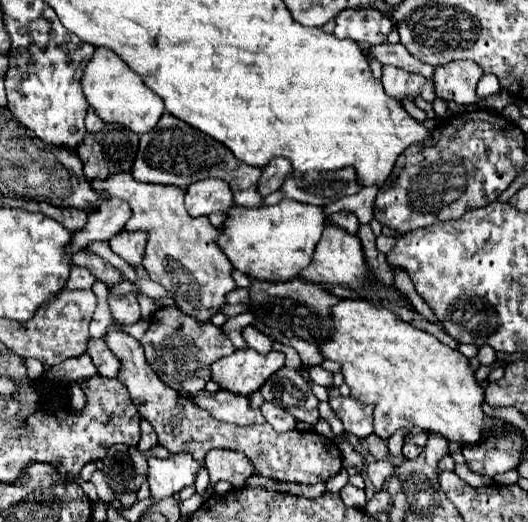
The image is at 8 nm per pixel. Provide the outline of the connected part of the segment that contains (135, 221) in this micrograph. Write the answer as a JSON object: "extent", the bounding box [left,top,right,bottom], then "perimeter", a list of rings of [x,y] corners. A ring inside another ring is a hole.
{"extent":[89,172,235,322],"perimeter":[[[121,172],[121,174],[109,174],[105,180],[95,178],[89,182],[91,190],[97,194],[107,194],[113,198],[121,198],[131,206],[131,218],[125,224],[127,232],[135,230],[145,230],[149,234],[147,238],[147,250],[145,250],[145,270],[149,272],[149,278],[159,282],[163,288],[167,288],[175,298],[175,304],[189,316],[197,318],[199,322],[207,322],[219,308],[219,304],[225,302],[225,294],[235,288],[233,276],[231,276],[231,262],[229,258],[219,250],[217,246],[217,236],[221,234],[219,228],[215,228],[207,216],[191,218],[185,212],[183,206],[183,188],[177,186],[165,186],[165,184],[149,184],[149,182],[137,182],[133,180],[131,172]]]}

